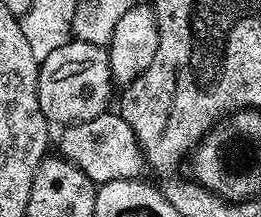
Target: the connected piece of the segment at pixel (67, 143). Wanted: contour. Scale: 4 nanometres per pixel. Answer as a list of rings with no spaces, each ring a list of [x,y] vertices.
[[[106,111],[95,119],[87,119],[78,125],[67,125],[60,130],[60,156],[79,167],[94,183],[137,179],[146,172],[145,156],[141,154],[135,131],[127,127],[120,112]]]

